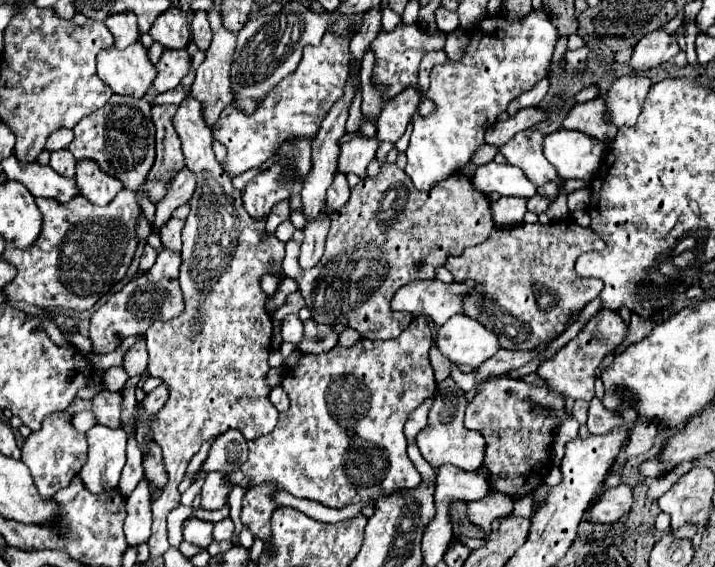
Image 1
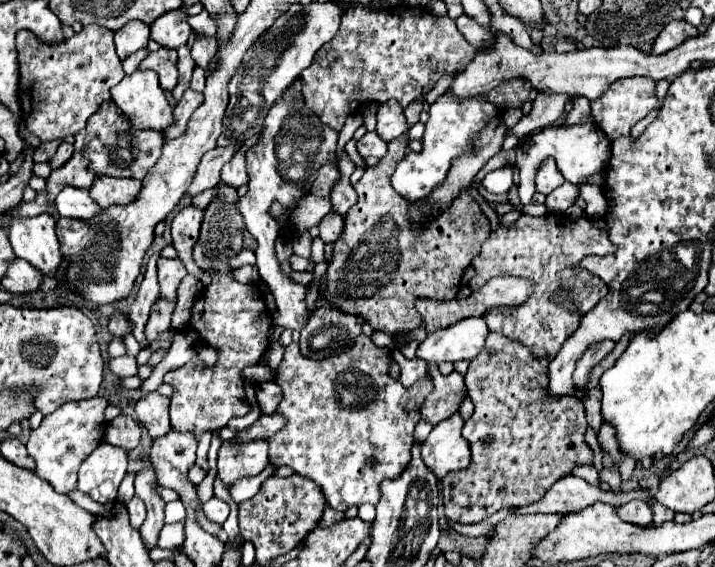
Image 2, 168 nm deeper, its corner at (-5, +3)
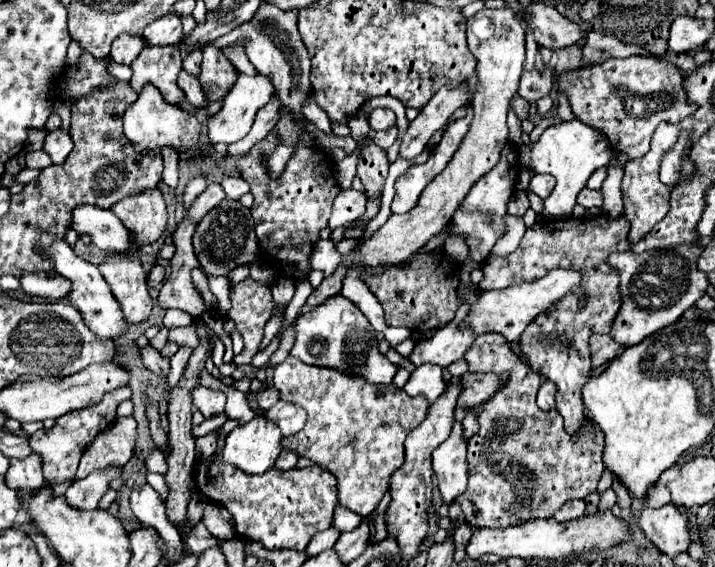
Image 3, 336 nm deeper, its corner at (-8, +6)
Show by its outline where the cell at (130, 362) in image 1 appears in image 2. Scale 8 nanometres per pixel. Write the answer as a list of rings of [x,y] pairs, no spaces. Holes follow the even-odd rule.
[[[162,297],[152,305],[150,319],[146,323],[148,341],[154,341],[158,335],[162,335],[164,331],[168,331],[174,307],[176,307],[176,301],[168,301],[168,299],[162,299]]]

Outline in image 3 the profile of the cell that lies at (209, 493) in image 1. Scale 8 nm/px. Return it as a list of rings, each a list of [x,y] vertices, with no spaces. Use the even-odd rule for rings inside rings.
[[[255,416],[251,422],[233,428],[223,446],[223,460],[235,464],[247,474],[267,472],[281,452],[281,430],[265,416]]]

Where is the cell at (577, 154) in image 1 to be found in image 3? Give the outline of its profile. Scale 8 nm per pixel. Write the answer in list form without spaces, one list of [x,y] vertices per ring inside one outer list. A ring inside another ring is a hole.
[[[581,120],[561,122],[555,126],[549,126],[537,142],[525,144],[519,148],[519,164],[521,168],[527,168],[533,174],[547,172],[557,178],[557,186],[551,192],[551,196],[545,200],[543,216],[551,218],[567,218],[571,216],[571,210],[575,206],[575,198],[579,190],[587,184],[587,178],[601,166],[607,166],[611,156],[611,144],[609,140],[595,128],[583,124]]]

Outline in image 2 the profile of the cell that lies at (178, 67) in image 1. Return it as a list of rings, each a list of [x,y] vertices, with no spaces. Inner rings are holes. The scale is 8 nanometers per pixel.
[[[160,47],[158,51],[146,55],[146,59],[140,63],[138,69],[152,69],[158,75],[160,87],[164,91],[172,91],[178,81],[178,69],[176,69],[176,51]]]

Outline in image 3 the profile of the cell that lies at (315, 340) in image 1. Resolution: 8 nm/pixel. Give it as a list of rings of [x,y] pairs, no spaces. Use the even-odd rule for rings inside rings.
[[[341,294],[329,296],[315,310],[303,314],[297,320],[297,340],[295,340],[291,354],[303,360],[305,364],[331,366],[347,374],[363,376],[367,382],[373,382],[373,384],[391,384],[395,376],[393,370],[397,372],[397,366],[391,364],[377,350],[375,328],[369,324],[363,312],[351,300],[343,298]]]

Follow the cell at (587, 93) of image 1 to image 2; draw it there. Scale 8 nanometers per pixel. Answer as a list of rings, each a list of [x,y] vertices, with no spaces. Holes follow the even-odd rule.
[[[538,95],[532,103],[532,111],[528,115],[524,115],[516,127],[510,129],[510,133],[514,133],[518,139],[528,137],[530,133],[540,131],[542,127],[554,125],[556,119],[562,115],[566,101],[570,101],[572,97],[568,95]]]

